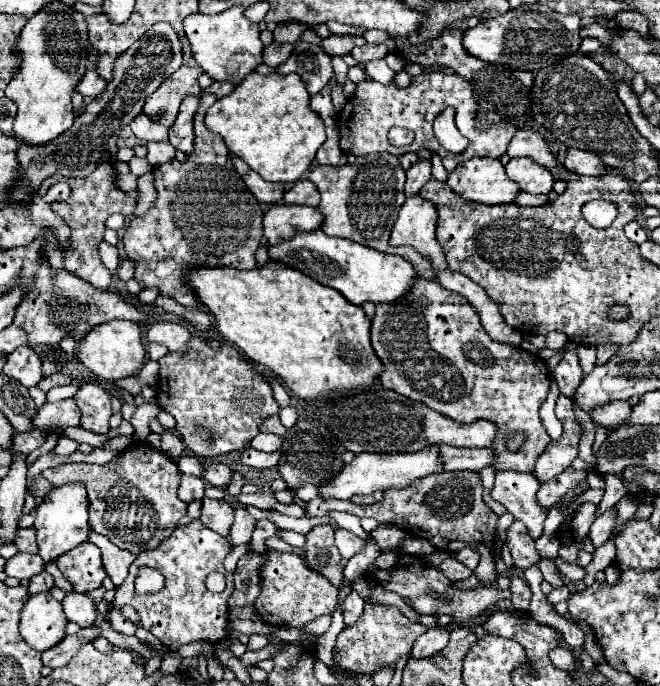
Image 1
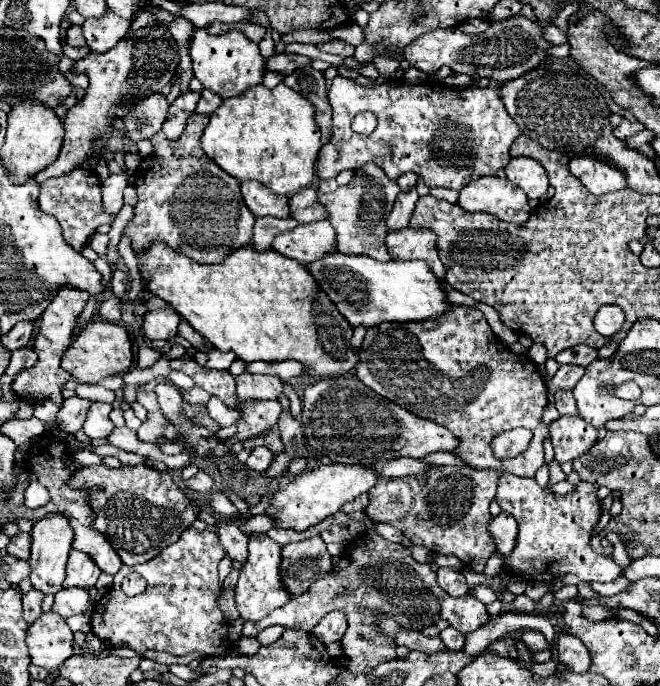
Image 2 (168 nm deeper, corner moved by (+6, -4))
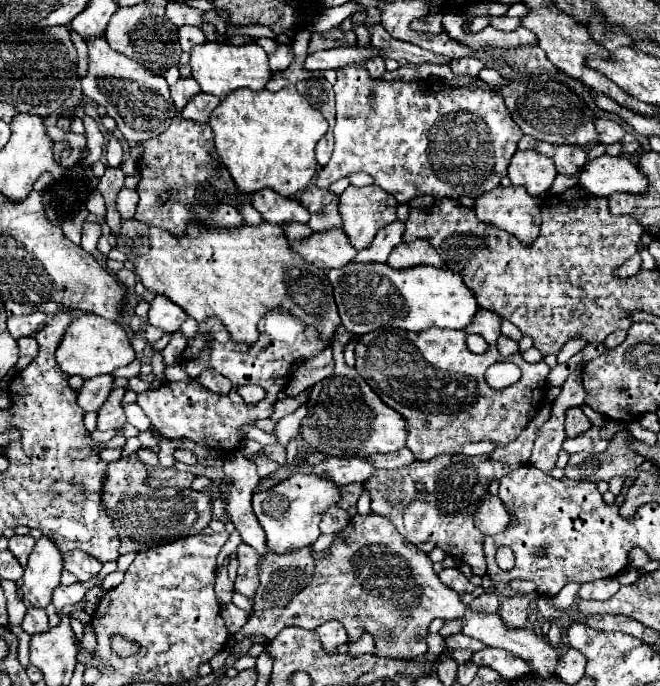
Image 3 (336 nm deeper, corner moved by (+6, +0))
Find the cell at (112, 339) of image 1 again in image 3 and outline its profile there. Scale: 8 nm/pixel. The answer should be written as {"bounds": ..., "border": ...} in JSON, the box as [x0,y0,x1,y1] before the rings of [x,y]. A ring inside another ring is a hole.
{"bounds":[57,315,135,379],"border":[[[81,315],[65,331],[65,337],[57,349],[57,363],[67,375],[79,375],[83,379],[91,379],[103,373],[113,373],[117,367],[125,367],[135,359],[135,351],[129,343],[127,331],[109,323],[109,319],[101,319],[97,315]]]}

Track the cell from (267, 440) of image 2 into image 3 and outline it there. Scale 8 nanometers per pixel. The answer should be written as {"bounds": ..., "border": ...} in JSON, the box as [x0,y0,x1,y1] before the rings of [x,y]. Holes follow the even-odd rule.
{"bounds":[263,445,285,465],"border":[[[271,445],[271,447],[263,447],[263,453],[265,453],[269,459],[277,461],[279,465],[283,465],[283,463],[285,463],[285,447],[283,447],[283,445]]]}

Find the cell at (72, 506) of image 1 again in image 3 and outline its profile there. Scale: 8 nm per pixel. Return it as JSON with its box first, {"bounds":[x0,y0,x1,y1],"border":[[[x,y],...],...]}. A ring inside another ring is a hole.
{"bounds":[21,535,63,607],"border":[[[43,535],[35,543],[33,553],[29,555],[29,563],[25,567],[21,585],[25,599],[29,599],[33,607],[47,607],[53,589],[59,585],[61,571],[63,571],[61,551],[57,551],[53,539]]]}

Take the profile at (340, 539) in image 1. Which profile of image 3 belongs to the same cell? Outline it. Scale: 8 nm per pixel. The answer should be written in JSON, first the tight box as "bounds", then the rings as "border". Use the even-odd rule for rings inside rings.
{"bounds":[319,505,349,535],"border":[[[335,505],[335,507],[329,507],[329,509],[327,509],[327,513],[323,515],[319,527],[321,527],[321,533],[331,533],[331,535],[335,535],[337,531],[343,531],[343,529],[347,527],[347,523],[349,523],[347,511],[343,511],[343,509],[339,509],[339,507]]]}

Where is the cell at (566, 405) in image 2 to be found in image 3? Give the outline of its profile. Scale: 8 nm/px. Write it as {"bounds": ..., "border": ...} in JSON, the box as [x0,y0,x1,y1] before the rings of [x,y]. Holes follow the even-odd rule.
{"bounds":[565,407,591,437],"border":[[[571,407],[567,411],[567,419],[565,419],[565,433],[567,433],[567,437],[575,437],[575,435],[587,431],[589,427],[591,427],[591,423],[585,417],[581,407]]]}

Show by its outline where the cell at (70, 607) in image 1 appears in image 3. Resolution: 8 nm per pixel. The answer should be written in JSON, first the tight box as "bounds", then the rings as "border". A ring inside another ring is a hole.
{"bounds":[53,583,93,611],"border":[[[73,583],[69,587],[57,587],[53,591],[53,605],[57,611],[61,611],[67,605],[75,605],[77,601],[81,601],[85,597],[85,591],[91,587],[93,583]]]}

